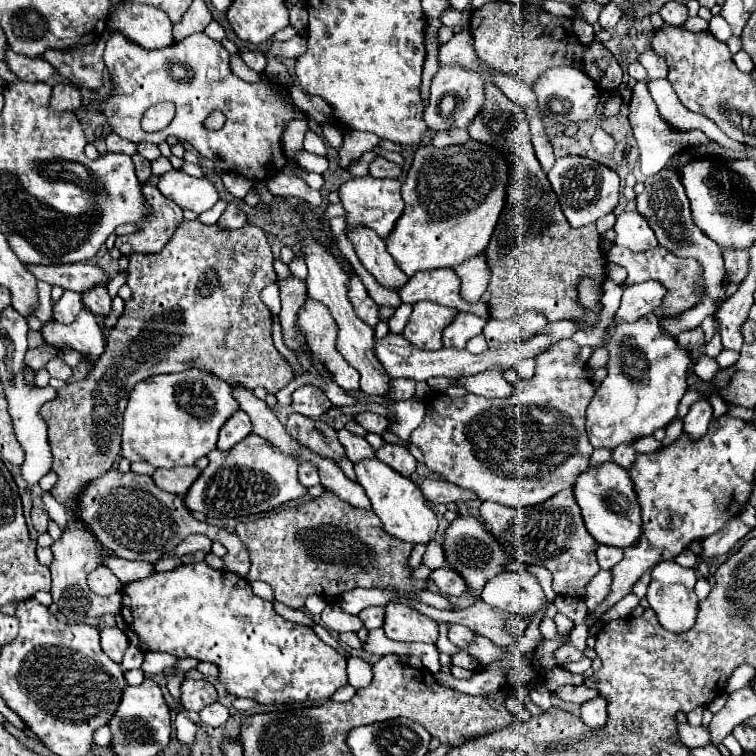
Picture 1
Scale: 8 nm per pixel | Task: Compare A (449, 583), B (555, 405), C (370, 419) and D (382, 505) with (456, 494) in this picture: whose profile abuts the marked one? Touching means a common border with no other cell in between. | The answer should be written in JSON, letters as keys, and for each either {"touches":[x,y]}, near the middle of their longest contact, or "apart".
{"A":"apart","B":{"touches":[459,486]},"C":"apart","D":{"touches":[420,491]}}

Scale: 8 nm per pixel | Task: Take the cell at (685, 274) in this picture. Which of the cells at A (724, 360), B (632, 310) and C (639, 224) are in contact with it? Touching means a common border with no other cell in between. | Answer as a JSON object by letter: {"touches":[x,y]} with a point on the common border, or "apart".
{"A":"apart","B":{"touches":[658,284]},"C":{"touches":[634,251]}}

